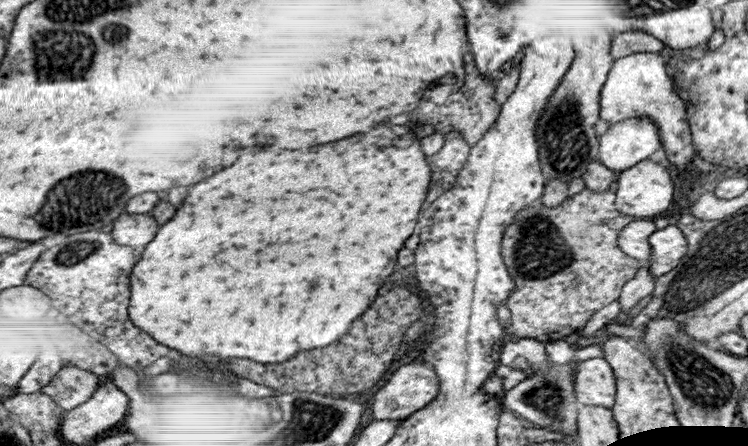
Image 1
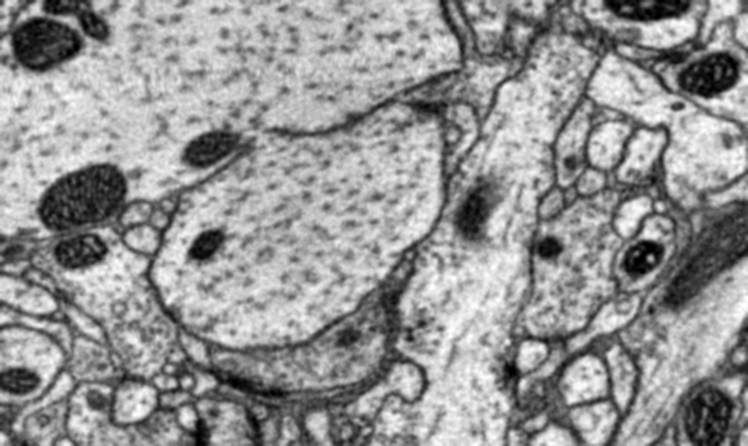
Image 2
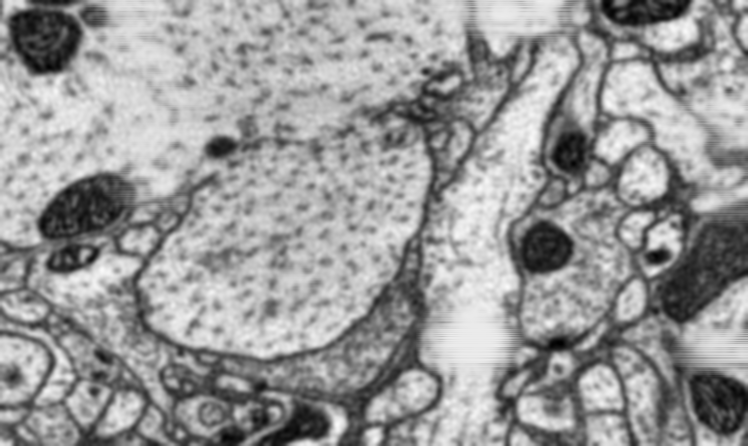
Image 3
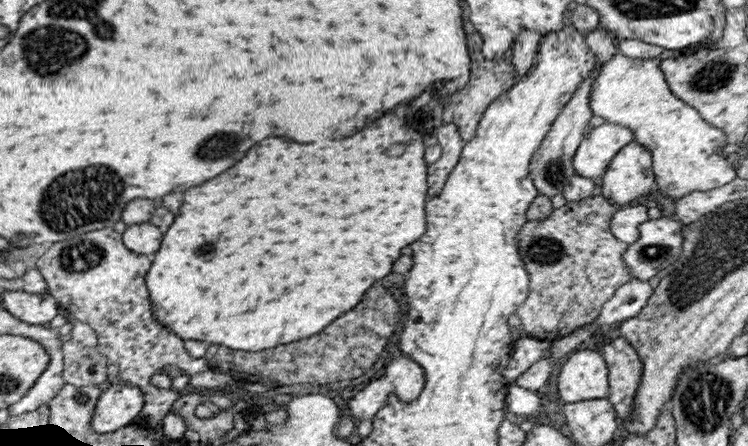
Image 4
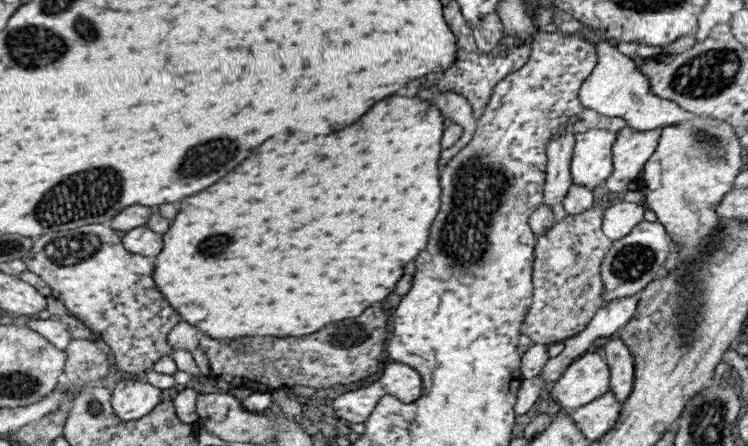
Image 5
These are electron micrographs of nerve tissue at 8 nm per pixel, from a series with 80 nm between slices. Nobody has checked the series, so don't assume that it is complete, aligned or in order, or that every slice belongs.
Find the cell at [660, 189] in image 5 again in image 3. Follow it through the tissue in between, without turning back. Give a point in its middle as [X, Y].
[630, 91]

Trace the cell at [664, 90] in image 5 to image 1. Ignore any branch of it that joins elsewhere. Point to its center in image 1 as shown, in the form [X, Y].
[715, 97]

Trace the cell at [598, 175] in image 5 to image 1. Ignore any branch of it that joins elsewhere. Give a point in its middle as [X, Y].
[623, 145]

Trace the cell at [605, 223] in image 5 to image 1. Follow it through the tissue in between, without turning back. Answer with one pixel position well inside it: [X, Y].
[633, 241]

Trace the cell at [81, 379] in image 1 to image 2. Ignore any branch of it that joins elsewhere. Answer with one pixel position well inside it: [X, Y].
[100, 445]

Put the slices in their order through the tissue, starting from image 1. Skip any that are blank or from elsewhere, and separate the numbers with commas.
1, 3, 4, 2, 5

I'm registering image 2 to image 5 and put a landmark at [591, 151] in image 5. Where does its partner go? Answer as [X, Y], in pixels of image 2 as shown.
[604, 144]

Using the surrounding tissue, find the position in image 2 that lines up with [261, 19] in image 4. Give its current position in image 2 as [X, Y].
[262, 30]

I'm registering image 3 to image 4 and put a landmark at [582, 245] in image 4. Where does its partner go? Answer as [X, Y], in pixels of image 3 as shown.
[583, 245]

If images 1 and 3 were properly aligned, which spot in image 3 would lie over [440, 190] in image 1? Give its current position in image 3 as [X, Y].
[441, 187]

